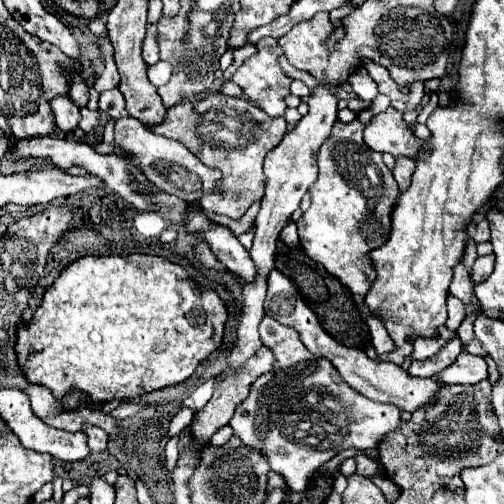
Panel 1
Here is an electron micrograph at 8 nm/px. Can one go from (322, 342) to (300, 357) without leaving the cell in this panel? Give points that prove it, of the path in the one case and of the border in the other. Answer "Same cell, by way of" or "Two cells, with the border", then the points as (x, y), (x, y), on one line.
Two cells, with the border (280, 324), (294, 328), (300, 335), (304, 346), (314, 356), (329, 360), (342, 377)

